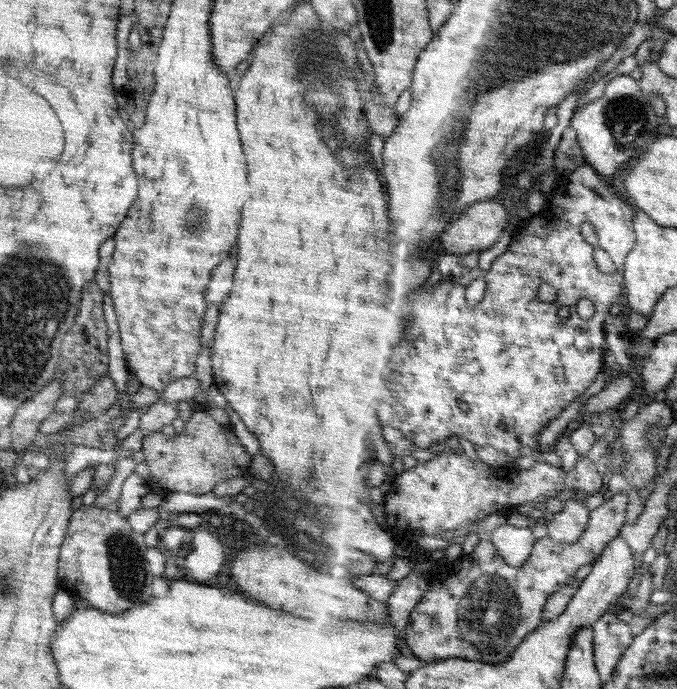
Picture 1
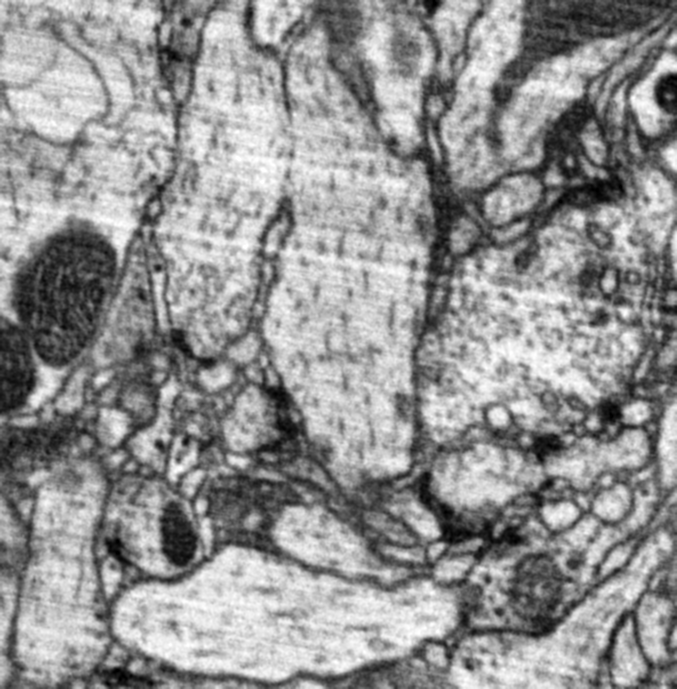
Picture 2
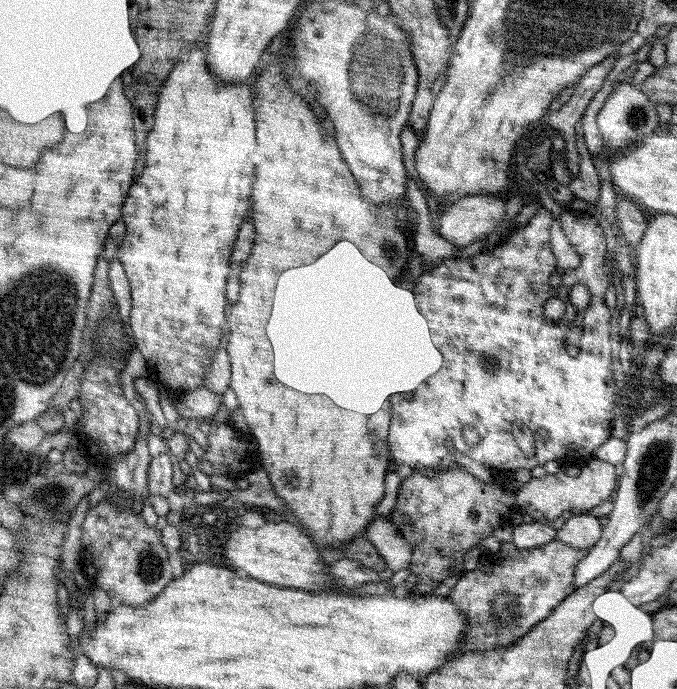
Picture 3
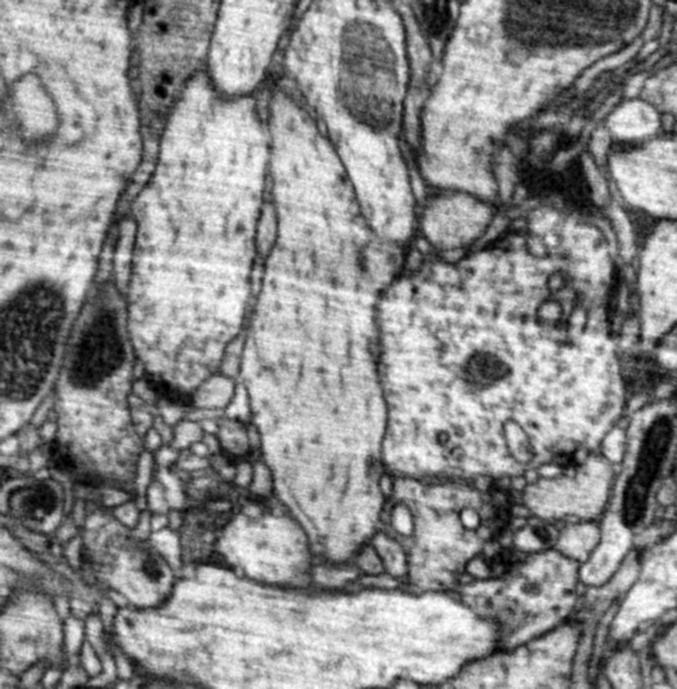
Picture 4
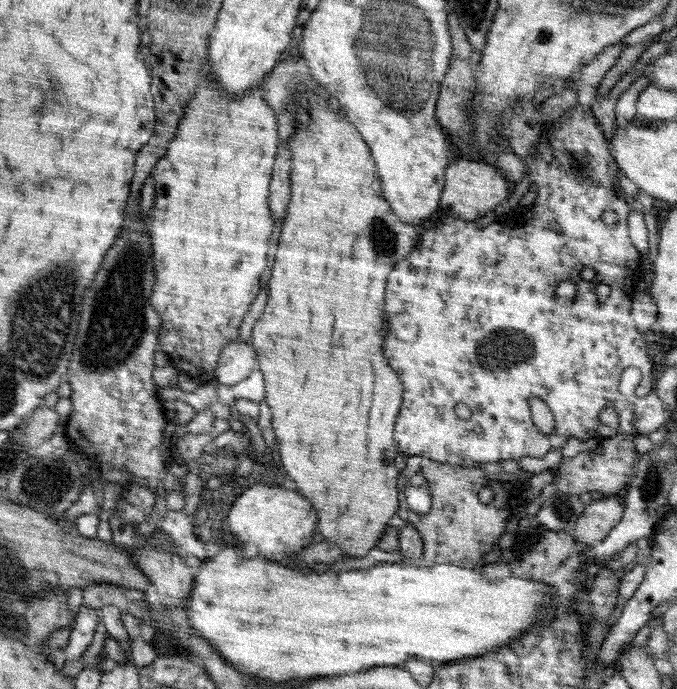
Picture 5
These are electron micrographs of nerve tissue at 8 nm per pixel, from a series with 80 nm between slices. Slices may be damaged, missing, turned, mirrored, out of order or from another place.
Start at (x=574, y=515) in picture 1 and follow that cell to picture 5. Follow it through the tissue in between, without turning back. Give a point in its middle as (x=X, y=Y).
(x=598, y=518)

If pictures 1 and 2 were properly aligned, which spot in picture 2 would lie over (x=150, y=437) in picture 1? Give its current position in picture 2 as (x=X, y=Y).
(x=197, y=399)

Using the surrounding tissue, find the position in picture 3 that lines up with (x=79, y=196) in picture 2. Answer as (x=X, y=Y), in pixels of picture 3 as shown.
(x=43, y=225)

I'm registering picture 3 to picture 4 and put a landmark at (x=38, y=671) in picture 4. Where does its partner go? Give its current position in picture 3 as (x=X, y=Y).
(x=36, y=682)

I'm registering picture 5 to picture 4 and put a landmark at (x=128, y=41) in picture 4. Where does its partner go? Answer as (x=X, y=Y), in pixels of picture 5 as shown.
(x=144, y=18)

